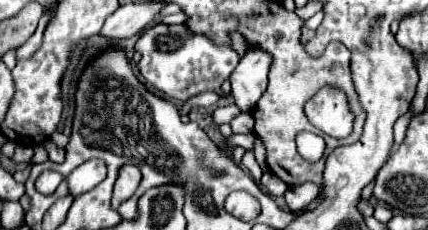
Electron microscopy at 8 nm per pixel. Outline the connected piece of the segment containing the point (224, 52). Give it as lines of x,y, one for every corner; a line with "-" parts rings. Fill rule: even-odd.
159,23
139,37
135,49
143,55
137,67
145,83
151,83
157,91
163,93
163,97
179,103
203,91
217,91
219,95
225,95
221,91
221,83
239,63
239,55
233,49
217,45
207,35
193,33
185,25

